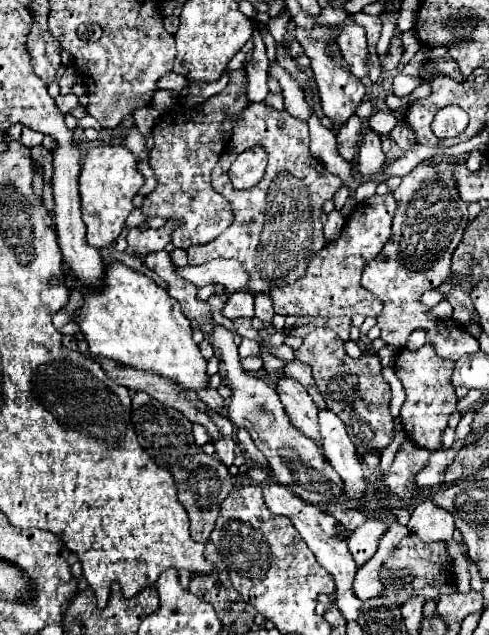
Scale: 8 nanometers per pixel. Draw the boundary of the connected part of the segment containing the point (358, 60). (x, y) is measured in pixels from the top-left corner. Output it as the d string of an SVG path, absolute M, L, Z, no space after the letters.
M351 16L339 28L343 28L343 32L339 34L341 56L351 68L351 74L355 74L357 78L365 78L369 74L369 58L367 58L369 50L365 40L365 30L359 24L355 24Z

